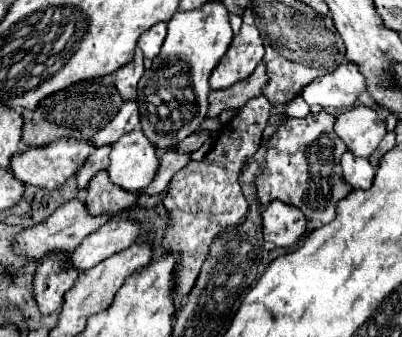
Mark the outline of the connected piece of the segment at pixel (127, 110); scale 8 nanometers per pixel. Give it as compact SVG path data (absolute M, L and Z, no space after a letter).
M124 102L122 108L120 108L120 112L116 114L116 118L114 118L108 126L104 126L102 130L98 130L98 132L92 136L90 144L92 144L94 148L98 148L98 146L102 146L102 144L112 144L112 142L116 142L120 136L132 132L138 122L140 122L140 114L138 114L136 102Z

